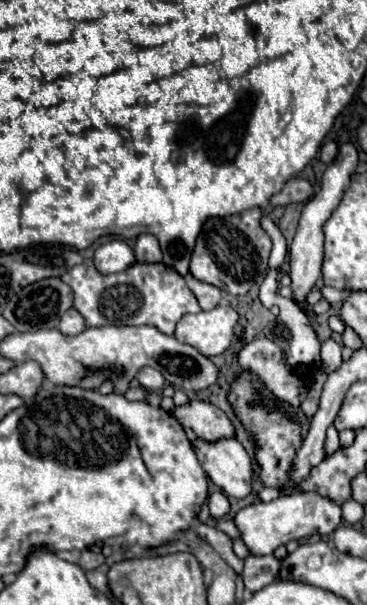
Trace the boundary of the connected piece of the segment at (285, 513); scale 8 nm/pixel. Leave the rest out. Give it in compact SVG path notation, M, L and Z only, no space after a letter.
M296 493L288 497L278 497L270 503L254 503L238 511L236 527L242 533L242 541L252 555L270 555L280 545L286 545L292 539L304 539L314 533L328 535L342 521L342 511L336 503L318 493Z

